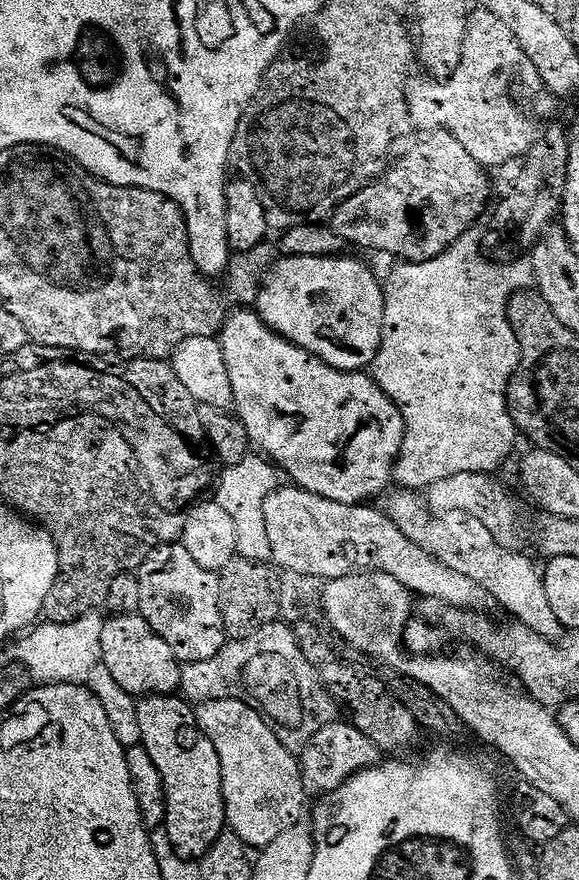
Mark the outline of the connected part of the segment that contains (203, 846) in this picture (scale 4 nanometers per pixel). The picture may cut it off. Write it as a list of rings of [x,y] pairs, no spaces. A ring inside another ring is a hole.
[[[181,698],[176,704],[176,728],[142,732],[142,738],[157,762],[164,779],[166,806],[172,809],[172,825],[166,828],[166,835],[182,849],[203,857],[226,832],[226,826],[220,822],[220,803],[224,801],[226,785],[222,762],[216,764],[220,752],[212,752],[214,744],[208,744],[200,730],[196,732],[196,724],[188,724],[193,714],[194,710],[182,706]]]

